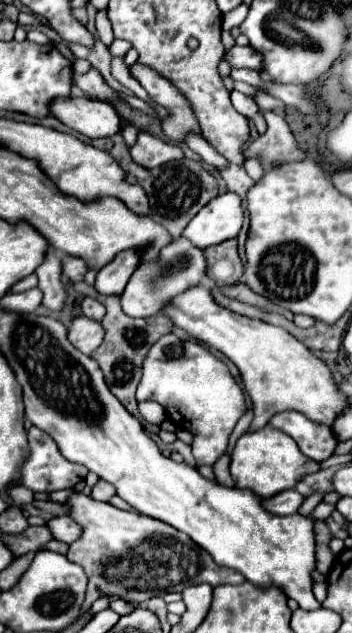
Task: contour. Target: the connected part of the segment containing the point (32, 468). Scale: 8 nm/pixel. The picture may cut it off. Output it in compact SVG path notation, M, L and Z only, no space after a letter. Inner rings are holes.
M30 427L28 431L30 457L22 467L22 485L32 491L58 491L74 487L88 473L86 467L64 459L50 435L44 435L38 427Z

